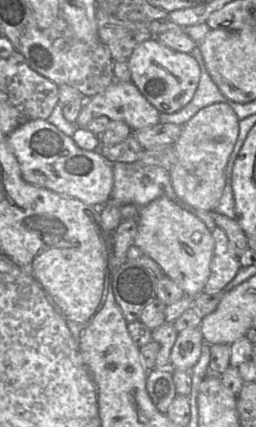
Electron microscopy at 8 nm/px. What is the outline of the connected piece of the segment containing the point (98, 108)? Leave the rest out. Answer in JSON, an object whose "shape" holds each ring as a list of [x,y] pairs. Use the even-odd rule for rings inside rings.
{"shape":[[[114,81],[101,93],[86,99],[74,122],[78,128],[86,127],[91,120],[100,116],[124,122],[133,132],[160,122],[161,113],[131,81]]]}

